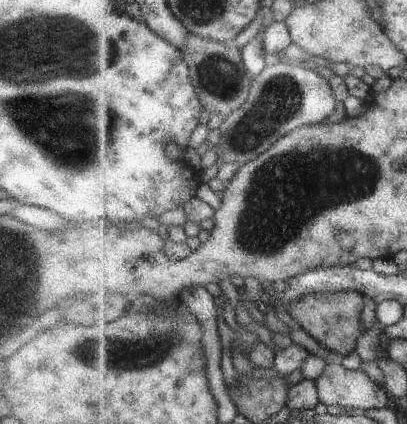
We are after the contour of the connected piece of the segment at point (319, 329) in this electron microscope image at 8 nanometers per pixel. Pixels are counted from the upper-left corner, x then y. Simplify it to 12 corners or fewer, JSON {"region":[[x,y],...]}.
{"region":[[310,294],[292,321],[326,350],[354,354],[370,298]]}

